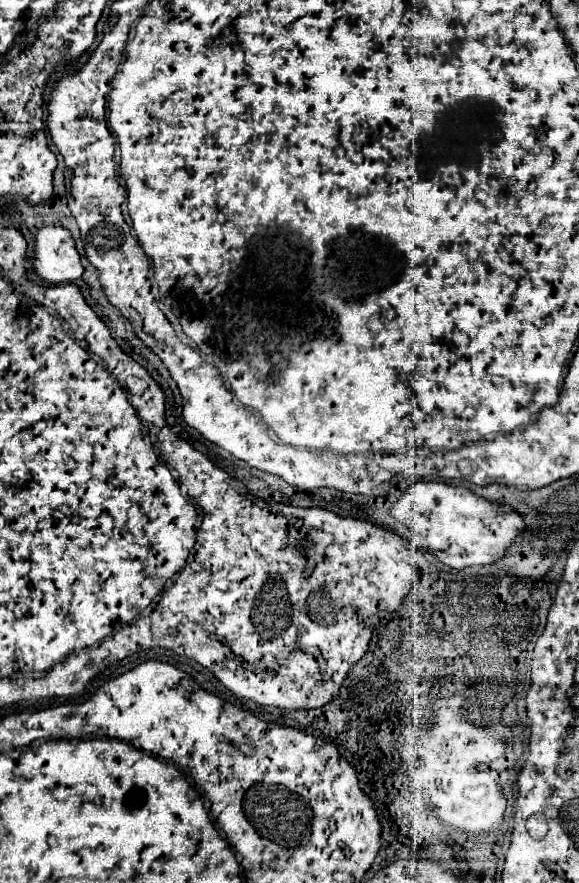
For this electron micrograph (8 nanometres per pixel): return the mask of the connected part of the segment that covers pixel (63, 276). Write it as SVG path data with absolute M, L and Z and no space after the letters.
M45 226L36 236L34 269L50 283L68 283L82 277L84 267L74 247L74 239L63 226Z

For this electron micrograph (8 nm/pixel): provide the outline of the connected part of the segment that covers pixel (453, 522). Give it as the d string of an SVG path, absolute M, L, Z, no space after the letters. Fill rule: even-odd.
M416 481L398 503L392 505L390 515L416 531L428 551L452 569L490 565L498 561L512 539L524 529L522 517L516 511L488 503L466 487L450 487L444 483Z

